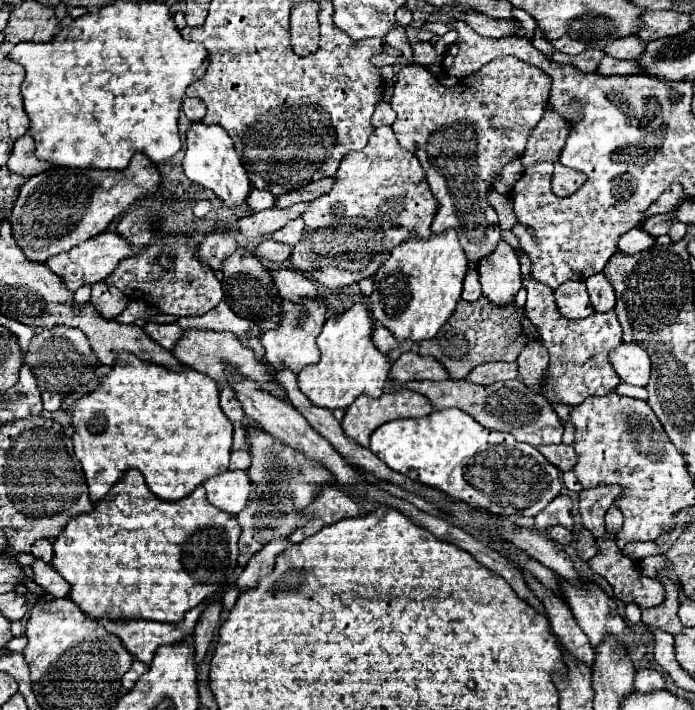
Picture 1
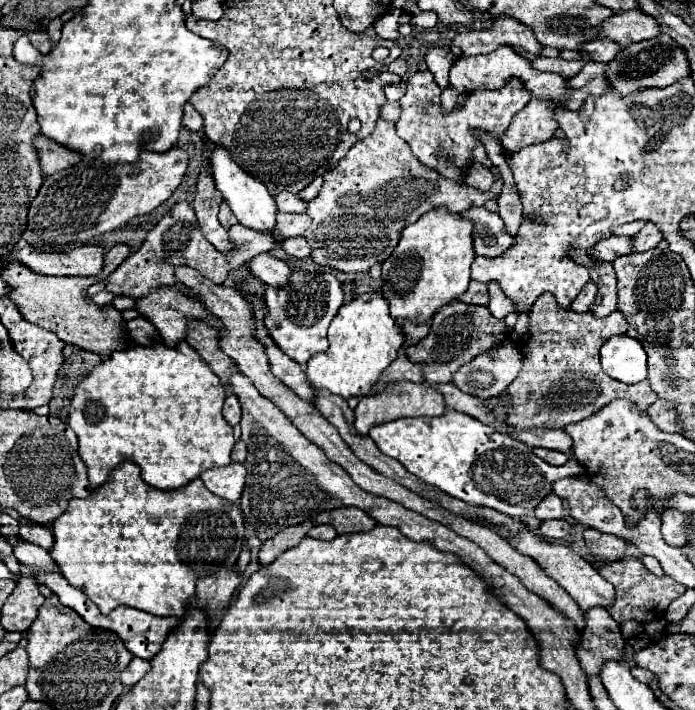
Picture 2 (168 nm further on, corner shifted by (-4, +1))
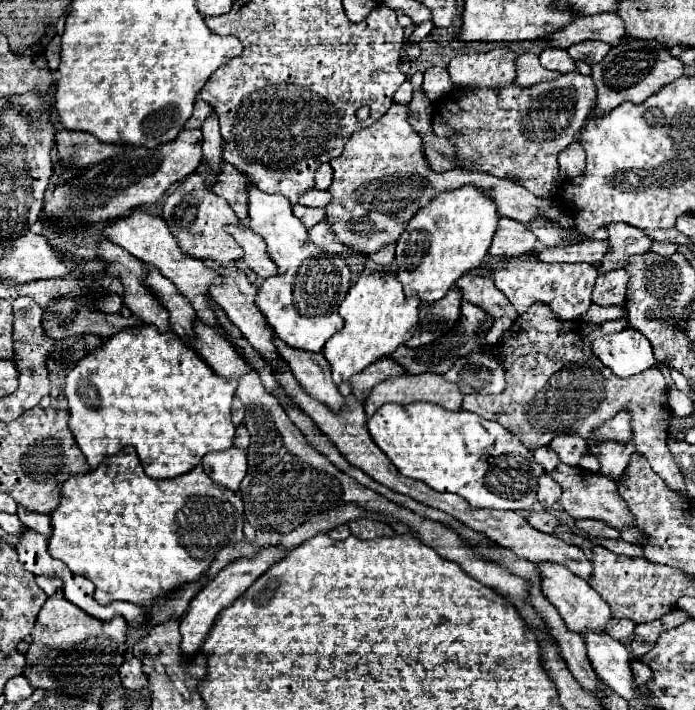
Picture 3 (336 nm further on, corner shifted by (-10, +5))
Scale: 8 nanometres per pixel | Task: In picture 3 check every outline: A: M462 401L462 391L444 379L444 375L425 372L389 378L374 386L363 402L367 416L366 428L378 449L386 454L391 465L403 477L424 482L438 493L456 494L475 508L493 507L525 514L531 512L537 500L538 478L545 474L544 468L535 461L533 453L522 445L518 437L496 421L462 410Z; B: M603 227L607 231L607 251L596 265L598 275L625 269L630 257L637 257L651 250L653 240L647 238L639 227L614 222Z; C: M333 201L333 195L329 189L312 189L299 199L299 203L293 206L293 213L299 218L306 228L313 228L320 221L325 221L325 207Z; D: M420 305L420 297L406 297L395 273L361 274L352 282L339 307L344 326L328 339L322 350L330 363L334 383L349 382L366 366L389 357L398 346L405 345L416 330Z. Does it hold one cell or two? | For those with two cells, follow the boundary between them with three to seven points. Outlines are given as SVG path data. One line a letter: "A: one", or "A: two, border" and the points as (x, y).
A: two, border (460, 409), (446, 409), (430, 401), (414, 401), (404, 404), (388, 402), (367, 418)
B: one
C: two, border (299, 203), (304, 206), (324, 208)
D: one

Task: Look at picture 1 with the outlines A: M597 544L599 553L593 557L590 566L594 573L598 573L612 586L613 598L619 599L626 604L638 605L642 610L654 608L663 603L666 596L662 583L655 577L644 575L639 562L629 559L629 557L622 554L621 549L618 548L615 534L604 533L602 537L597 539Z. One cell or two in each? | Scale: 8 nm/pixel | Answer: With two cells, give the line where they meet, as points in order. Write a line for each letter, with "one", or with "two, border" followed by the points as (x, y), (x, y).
A: one

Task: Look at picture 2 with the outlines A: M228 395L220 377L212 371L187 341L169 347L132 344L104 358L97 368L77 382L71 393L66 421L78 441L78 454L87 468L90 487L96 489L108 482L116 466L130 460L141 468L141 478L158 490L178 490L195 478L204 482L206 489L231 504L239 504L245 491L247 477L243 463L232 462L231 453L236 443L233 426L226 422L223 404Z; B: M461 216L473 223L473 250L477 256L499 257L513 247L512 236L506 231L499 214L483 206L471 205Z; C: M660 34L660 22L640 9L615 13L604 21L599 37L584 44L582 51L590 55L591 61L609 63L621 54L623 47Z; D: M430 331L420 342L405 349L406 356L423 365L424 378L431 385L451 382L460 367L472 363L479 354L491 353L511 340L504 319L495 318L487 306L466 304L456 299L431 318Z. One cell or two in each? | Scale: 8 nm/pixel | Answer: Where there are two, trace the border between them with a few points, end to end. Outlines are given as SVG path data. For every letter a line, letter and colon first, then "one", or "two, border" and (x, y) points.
A: two, border (232, 462), (227, 465), (206, 469), (199, 477)
B: one
C: two, border (599, 37), (608, 37), (623, 46)
D: one

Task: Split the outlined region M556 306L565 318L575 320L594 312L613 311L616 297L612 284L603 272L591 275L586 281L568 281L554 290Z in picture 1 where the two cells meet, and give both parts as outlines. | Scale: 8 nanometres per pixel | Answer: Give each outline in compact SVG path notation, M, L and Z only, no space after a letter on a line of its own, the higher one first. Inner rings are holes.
M603 272L591 275L584 281L584 284L595 312L613 311L616 304L615 291Z
M568 281L554 290L556 306L565 318L575 320L594 314L594 307L583 281Z

